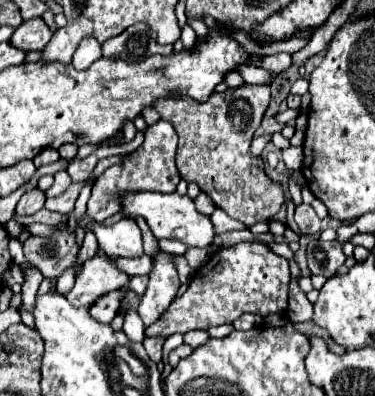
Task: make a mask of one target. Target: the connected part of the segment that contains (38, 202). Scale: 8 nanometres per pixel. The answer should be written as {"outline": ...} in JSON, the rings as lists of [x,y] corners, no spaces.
{"outline":[[[38,187],[32,189],[32,191],[26,191],[22,195],[22,199],[18,201],[16,205],[16,217],[28,217],[28,215],[34,215],[36,211],[40,211],[44,207],[44,191],[40,191]]]}

